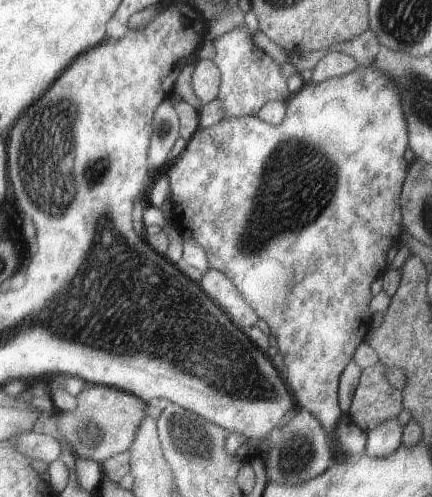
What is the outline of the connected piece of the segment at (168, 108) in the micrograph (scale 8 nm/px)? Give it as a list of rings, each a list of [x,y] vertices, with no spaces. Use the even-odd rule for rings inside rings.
[[[170,97],[156,108],[152,119],[154,130],[148,148],[149,171],[162,170],[168,165],[168,154],[179,138],[179,116],[169,99]]]

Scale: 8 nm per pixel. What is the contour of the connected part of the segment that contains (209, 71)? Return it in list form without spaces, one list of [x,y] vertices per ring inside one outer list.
[[[199,59],[193,72],[192,86],[202,105],[218,98],[220,83],[221,72],[217,64],[213,60]]]

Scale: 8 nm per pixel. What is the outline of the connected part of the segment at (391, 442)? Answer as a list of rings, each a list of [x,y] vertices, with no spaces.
[[[390,418],[367,432],[368,442],[364,454],[386,458],[394,454],[402,443],[403,426],[397,418]]]

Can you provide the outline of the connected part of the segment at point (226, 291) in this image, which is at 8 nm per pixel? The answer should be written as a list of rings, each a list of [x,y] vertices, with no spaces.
[[[208,269],[203,272],[203,277],[198,283],[238,328],[244,329],[256,325],[259,316],[223,272]]]

